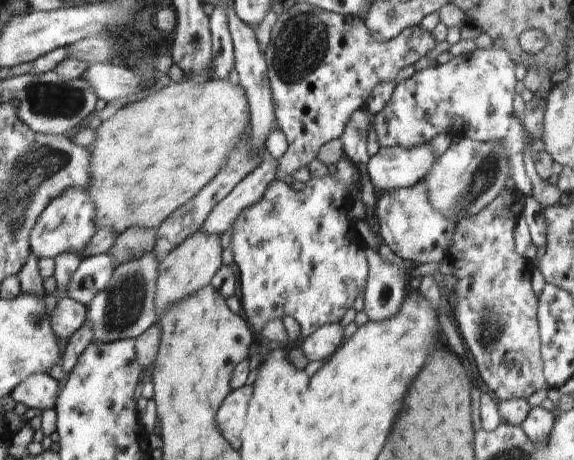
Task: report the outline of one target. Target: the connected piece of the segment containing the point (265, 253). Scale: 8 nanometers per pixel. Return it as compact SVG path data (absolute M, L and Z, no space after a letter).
M344 156L338 161L334 175L328 173L326 177L312 177L310 181L306 183L306 188L300 191L292 189L289 185L285 184L284 180L274 179L258 203L250 205L240 211L240 215L238 215L237 220L235 220L232 225L234 231L229 248L234 253L234 262L236 262L238 271L240 271L240 289L242 291L241 305L248 316L247 322L253 332L260 333L265 325L268 325L268 322L272 321L272 319L283 319L286 316L291 316L300 324L302 337L309 337L318 331L320 327L324 327L324 325L340 323L348 309L352 308L352 305L354 305L354 301L356 301L360 295L363 295L369 275L368 257L366 257L366 253L364 253L367 244L360 237L360 234L355 231L354 220L350 220L347 217L355 199L352 197L351 191L349 190L350 185L353 186L353 190L357 190L357 193L359 193L361 185L360 173L358 173L358 167L354 167L354 163Z

